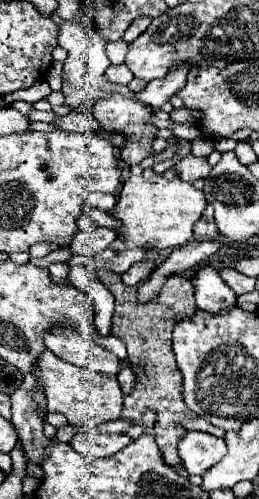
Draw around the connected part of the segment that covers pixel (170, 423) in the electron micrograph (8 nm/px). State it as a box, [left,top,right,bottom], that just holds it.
[97,269,193,467]

